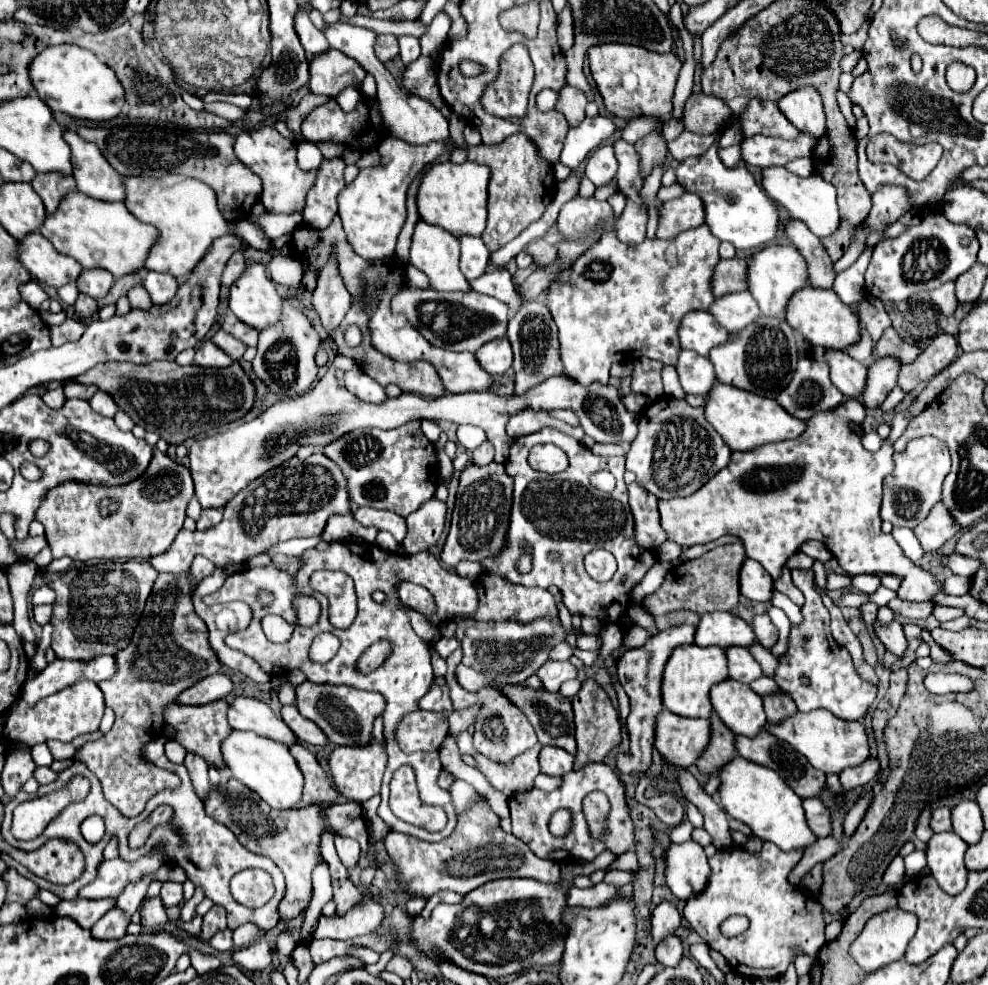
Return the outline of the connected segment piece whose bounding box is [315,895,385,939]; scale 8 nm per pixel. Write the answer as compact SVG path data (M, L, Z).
M363 895L361 903L349 909L349 913L335 917L321 917L315 937L331 939L352 939L375 930L385 917L385 909L369 895Z

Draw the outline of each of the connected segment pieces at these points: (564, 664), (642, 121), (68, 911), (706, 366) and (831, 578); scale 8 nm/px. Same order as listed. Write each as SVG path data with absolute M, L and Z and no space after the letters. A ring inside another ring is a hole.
M547 661L537 671L547 691L559 691L561 683L567 679L577 679L577 667L571 665L571 661Z
M639 117L639 119L633 119L633 121L629 121L629 125L625 127L625 131L623 131L621 137L625 141L629 141L629 143L635 143L637 139L645 137L647 133L651 133L655 125L657 125L657 119L655 117Z
M73 899L73 901L61 901L55 907L57 915L69 915L71 919L75 917L79 921L81 927L91 929L95 921L99 921L109 909L115 907L115 899L97 899L97 901L89 901L89 899Z
M693 351L679 353L677 373L683 389L691 395L707 395L711 387L717 383L713 363L707 357L701 357Z
M837 573L827 575L827 589L847 589L849 585L851 585L849 575L837 575Z

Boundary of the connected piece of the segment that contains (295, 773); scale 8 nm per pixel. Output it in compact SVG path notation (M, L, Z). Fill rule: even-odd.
M233 731L221 745L225 765L231 769L231 775L241 781L245 787L255 791L267 805L273 809L289 809L301 799L303 775L297 767L297 761L289 753L289 747L265 737L255 735L253 731Z

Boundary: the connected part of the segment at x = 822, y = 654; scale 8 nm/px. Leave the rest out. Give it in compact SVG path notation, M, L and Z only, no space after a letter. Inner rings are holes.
M795 569L791 575L793 575L793 583L805 595L803 623L791 629L789 649L783 657L779 657L779 667L773 679L783 691L787 691L793 697L801 713L807 713L813 709L827 709L839 719L861 721L867 715L871 703L875 701L877 687L873 687L871 683L863 681L857 675L849 651L833 639L829 629L829 611L825 609L821 595L813 589L813 583L815 583L813 569L805 569L805 571ZM803 677L809 679L809 685L801 683Z

